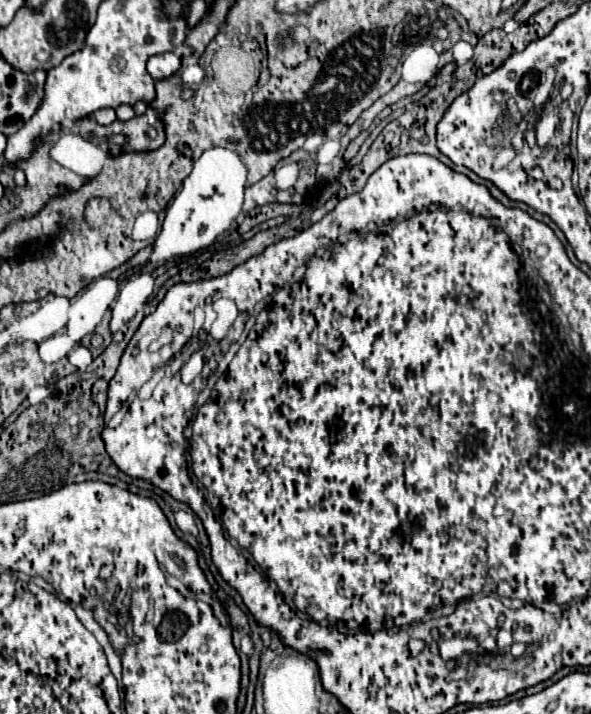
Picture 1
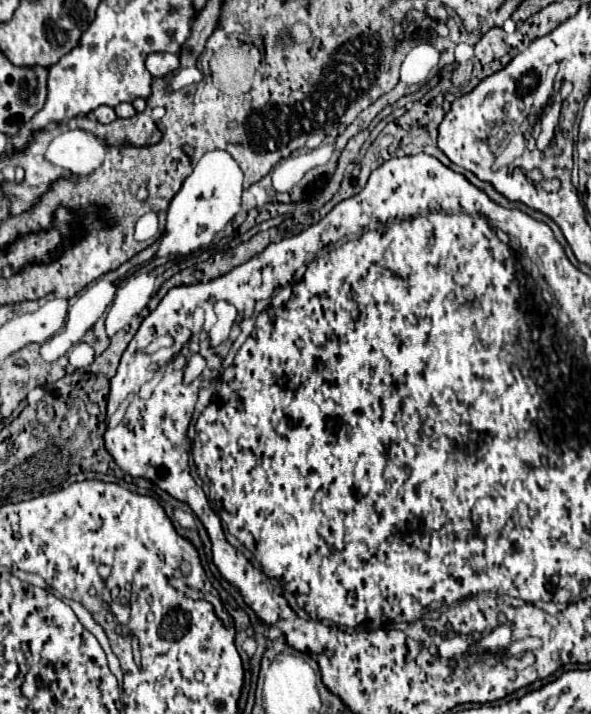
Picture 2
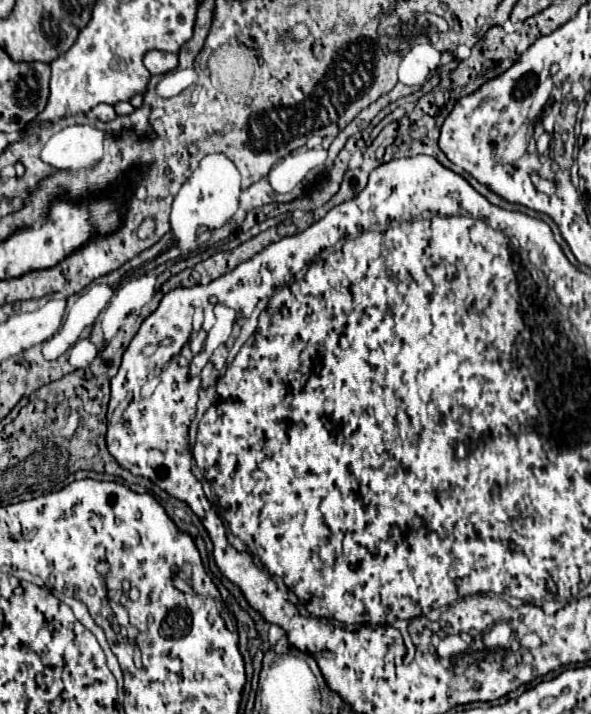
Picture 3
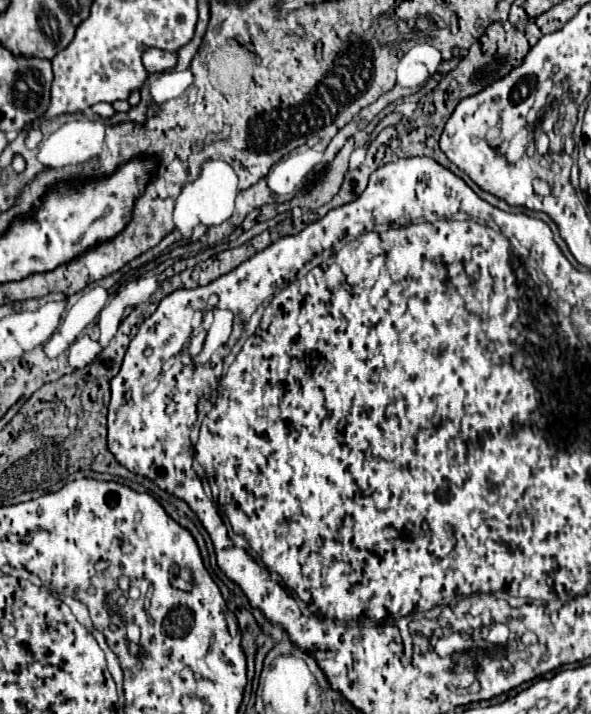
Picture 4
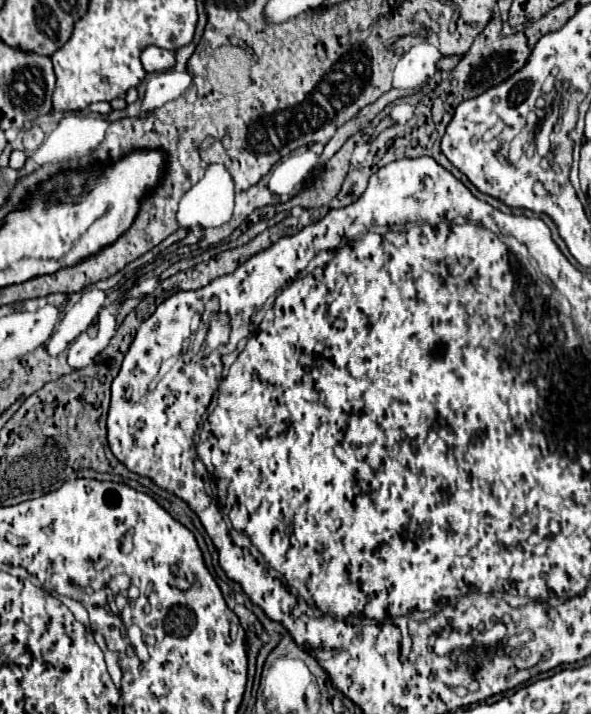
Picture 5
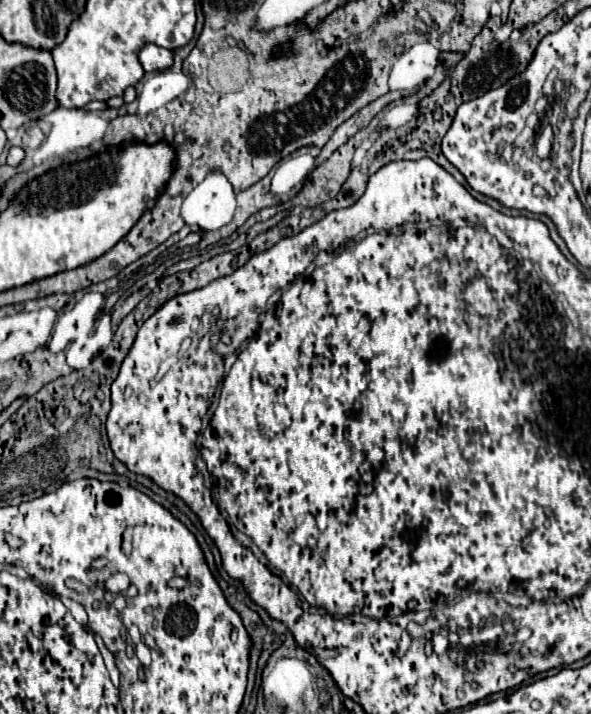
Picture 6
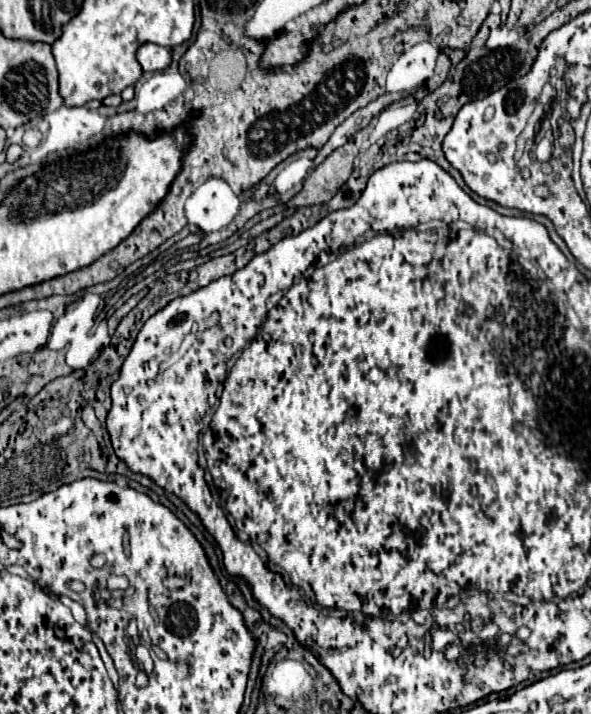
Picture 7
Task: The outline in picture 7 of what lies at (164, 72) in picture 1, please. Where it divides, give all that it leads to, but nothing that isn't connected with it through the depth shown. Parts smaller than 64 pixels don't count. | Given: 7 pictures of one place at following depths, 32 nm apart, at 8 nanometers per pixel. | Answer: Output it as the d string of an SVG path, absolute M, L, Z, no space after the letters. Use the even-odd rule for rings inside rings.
M142 44L136 52L136 58L142 66L144 72L160 72L164 68L168 68L172 56L170 50L158 44Z

